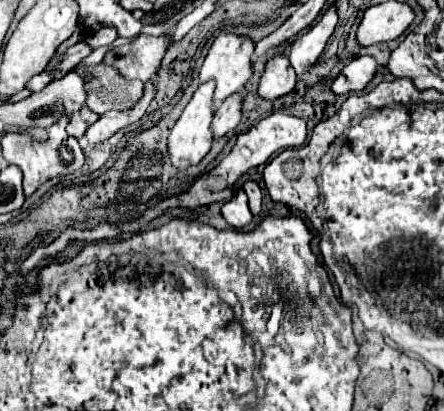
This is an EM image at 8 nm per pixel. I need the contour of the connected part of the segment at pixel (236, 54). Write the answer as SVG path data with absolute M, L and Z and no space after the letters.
M220 34L208 50L200 68L200 82L214 80L214 106L224 102L230 94L240 92L252 78L250 56L254 44L236 34Z

